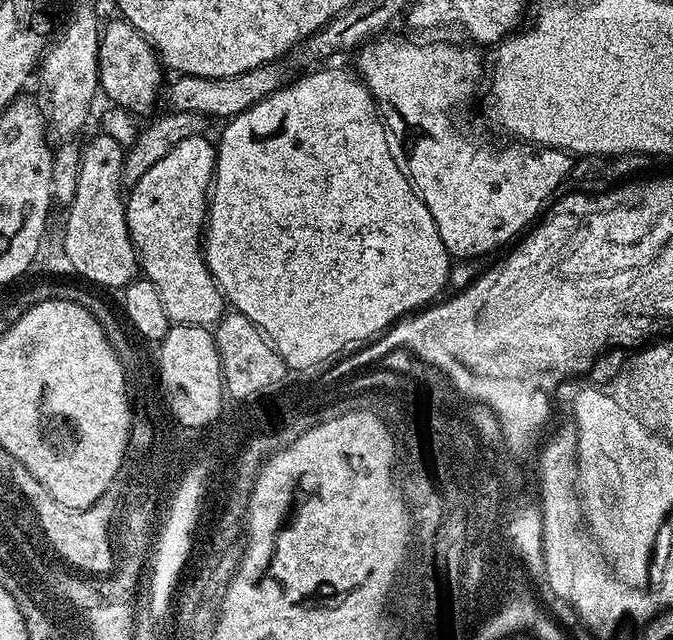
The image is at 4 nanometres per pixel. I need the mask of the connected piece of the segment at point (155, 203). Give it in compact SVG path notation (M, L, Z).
M207 135L182 138L168 154L163 155L150 170L138 179L126 196L128 233L136 248L143 275L158 290L166 314L172 324L215 326L224 318L226 301L217 286L202 251L202 233L208 219L212 181L216 175L216 144Z

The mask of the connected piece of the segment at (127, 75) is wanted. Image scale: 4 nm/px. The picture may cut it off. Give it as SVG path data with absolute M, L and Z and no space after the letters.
M115 18L103 25L100 32L100 53L98 70L100 71L99 91L109 96L117 108L124 108L137 118L151 117L152 107L156 104L156 87L165 83L165 69L156 55L156 49L123 18Z

